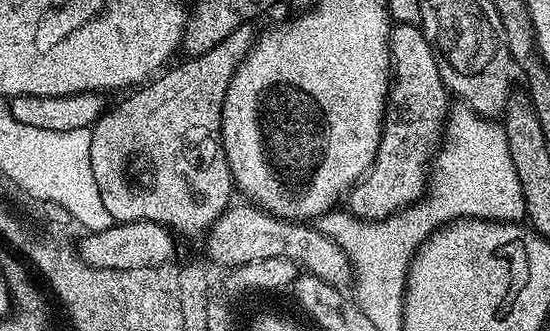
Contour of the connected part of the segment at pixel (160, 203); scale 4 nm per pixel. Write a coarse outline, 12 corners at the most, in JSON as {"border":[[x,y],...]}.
{"border":[[257,32],[91,125],[112,221],[206,233],[232,203],[223,103]]}

